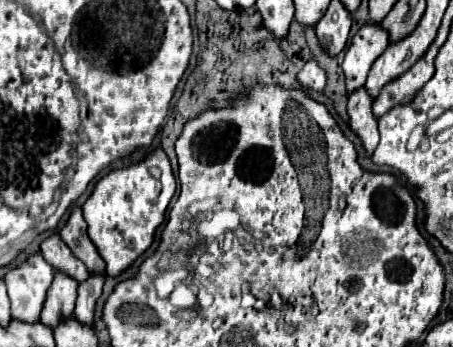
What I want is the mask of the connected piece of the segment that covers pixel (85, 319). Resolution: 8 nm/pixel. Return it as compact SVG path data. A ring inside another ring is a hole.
M90 276L86 282L78 286L78 302L76 302L74 314L76 314L76 320L84 326L94 328L94 308L102 294L102 284L104 284L102 276Z

